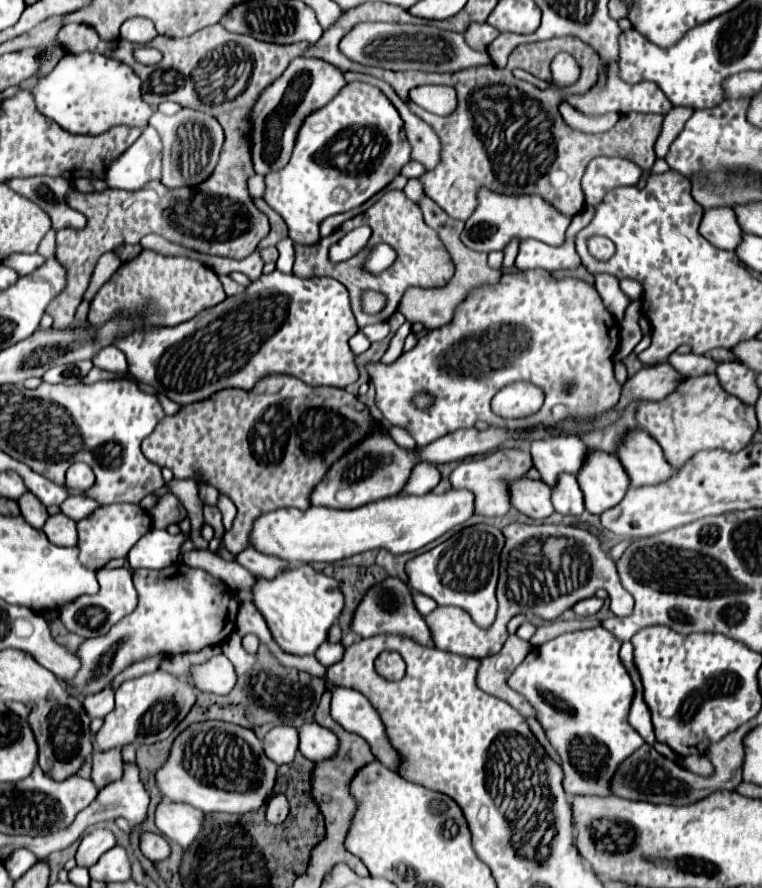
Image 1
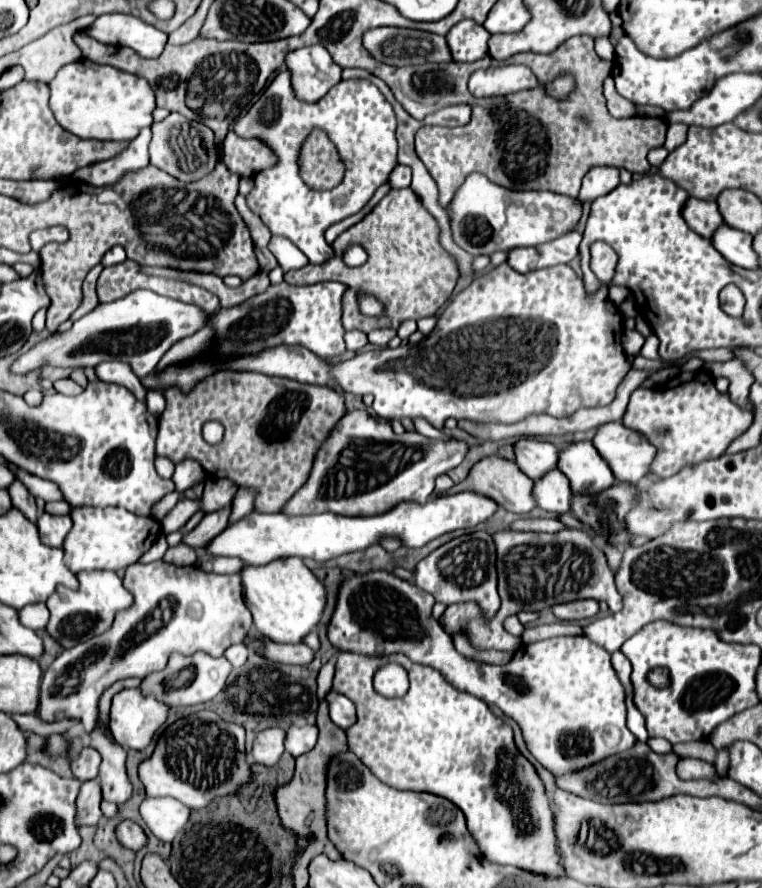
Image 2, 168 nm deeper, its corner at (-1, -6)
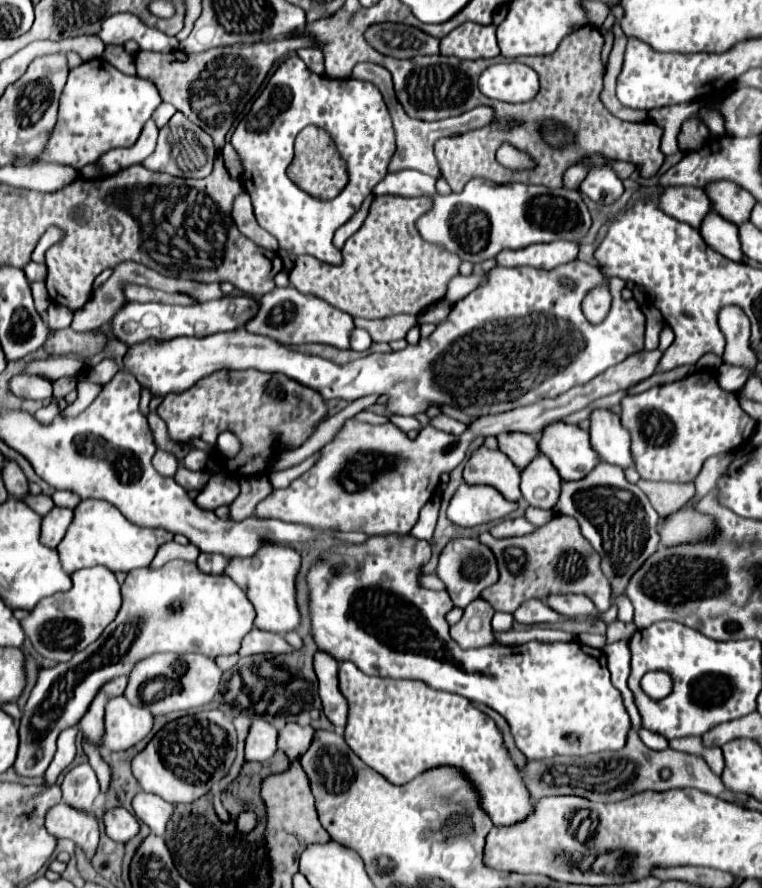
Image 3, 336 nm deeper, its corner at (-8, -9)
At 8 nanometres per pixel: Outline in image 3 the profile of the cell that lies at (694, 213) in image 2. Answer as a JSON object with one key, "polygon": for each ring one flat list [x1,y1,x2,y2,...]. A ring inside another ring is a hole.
{"polygon":[[663,187,657,197,657,207,695,229,711,211,711,203,699,187]]}

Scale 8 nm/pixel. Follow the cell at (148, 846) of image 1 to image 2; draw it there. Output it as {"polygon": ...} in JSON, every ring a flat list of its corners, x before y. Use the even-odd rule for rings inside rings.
{"polygon":[[124,820,122,824,118,824,116,836,118,836,118,840,120,840,122,846,126,846,126,848,130,848,134,852,138,852,140,848,144,848,146,842,148,842,144,830,138,824,130,822,130,820]]}

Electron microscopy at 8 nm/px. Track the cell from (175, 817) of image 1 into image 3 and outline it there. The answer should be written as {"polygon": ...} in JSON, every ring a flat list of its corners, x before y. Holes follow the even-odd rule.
{"polygon":[[137,791,137,795,133,797,133,811,135,811,137,819,141,819,145,825,149,825,149,829,155,835,163,835,165,825,173,815,173,805,153,793]]}

